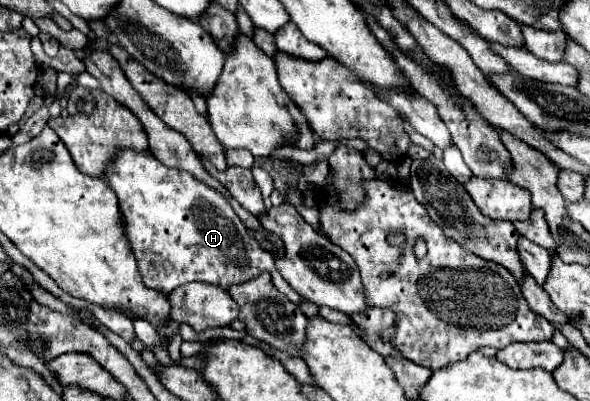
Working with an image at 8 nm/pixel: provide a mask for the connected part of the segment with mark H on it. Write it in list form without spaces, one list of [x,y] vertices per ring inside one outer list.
[[[124,149],[108,167],[106,179],[114,189],[114,193],[118,195],[120,209],[126,219],[126,233],[134,249],[134,257],[138,261],[138,269],[142,273],[146,287],[158,289],[162,293],[170,293],[178,285],[202,281],[228,291],[232,285],[252,281],[260,273],[268,271],[272,275],[274,286],[282,294],[295,304],[300,301],[300,295],[276,271],[274,257],[268,255],[264,249],[260,249],[254,233],[248,233],[248,229],[244,229],[244,223],[236,217],[232,207],[214,189],[196,181],[190,173],[162,165],[152,153],[136,153]]]

